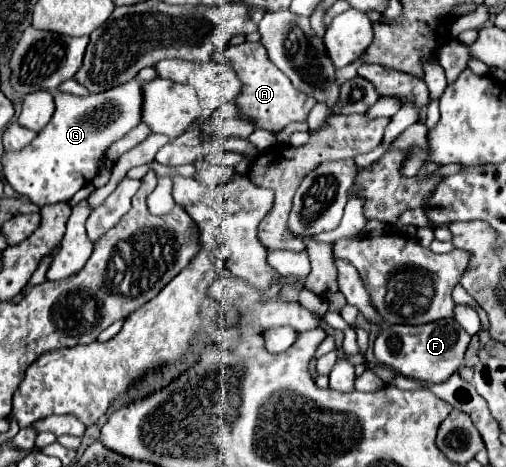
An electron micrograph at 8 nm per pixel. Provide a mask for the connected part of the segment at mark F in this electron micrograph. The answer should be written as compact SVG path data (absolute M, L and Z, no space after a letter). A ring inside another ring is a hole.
M441 319L415 327L389 325L375 339L375 357L381 365L391 367L405 377L433 385L449 379L449 375L453 375L461 367L469 341L469 333L461 325L457 325L455 319Z

